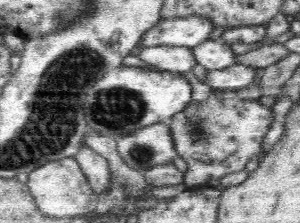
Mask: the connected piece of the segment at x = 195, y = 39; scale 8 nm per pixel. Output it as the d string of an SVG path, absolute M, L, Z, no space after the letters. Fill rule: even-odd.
M205 16L161 19L145 31L139 49L153 46L197 47L211 37L213 29L213 22Z

